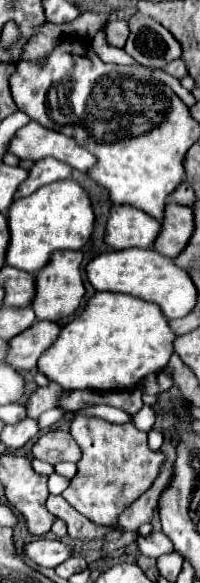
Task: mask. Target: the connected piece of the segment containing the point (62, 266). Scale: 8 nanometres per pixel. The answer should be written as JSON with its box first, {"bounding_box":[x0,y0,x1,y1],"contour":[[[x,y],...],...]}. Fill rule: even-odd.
{"bounding_box":[31,251,85,321],"contour":[[[55,251],[51,255],[47,267],[37,271],[37,277],[35,277],[37,293],[31,301],[31,309],[35,311],[37,319],[57,321],[57,319],[63,319],[63,317],[69,317],[75,313],[75,309],[79,307],[79,303],[85,295],[85,285],[83,285],[81,271],[79,271],[81,261],[83,261],[81,251]]]}

